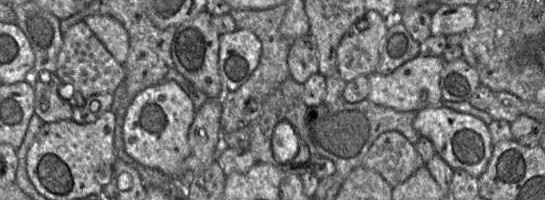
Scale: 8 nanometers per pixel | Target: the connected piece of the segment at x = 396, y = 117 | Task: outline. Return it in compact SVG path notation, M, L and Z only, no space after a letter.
M344 97L332 103L321 103L310 107L307 111L307 123L311 141L321 157L333 161L336 170L333 174L334 183L342 184L350 172L362 165L362 160L375 139L388 131L397 131L415 145L420 134L414 129L415 111L397 111L378 105L368 99L356 103L347 102Z

